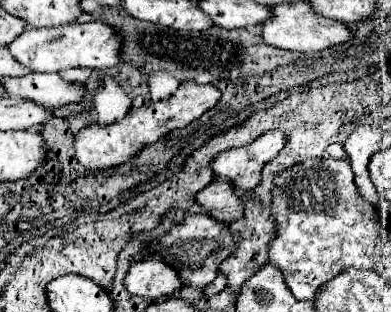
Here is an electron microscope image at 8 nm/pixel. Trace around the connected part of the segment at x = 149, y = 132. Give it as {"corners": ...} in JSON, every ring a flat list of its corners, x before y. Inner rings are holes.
{"corners":[[183,82,177,94,173,94,167,102,149,102,147,106,131,108,121,122,115,122,111,126,91,124,89,128,83,128,75,138,77,160,89,170,111,170,121,164,127,164,135,160,143,148,155,144,159,138,167,136,177,128,185,128,201,114,205,114,209,108,215,108,219,100,221,92,215,86,211,84,199,86,195,82]]}

